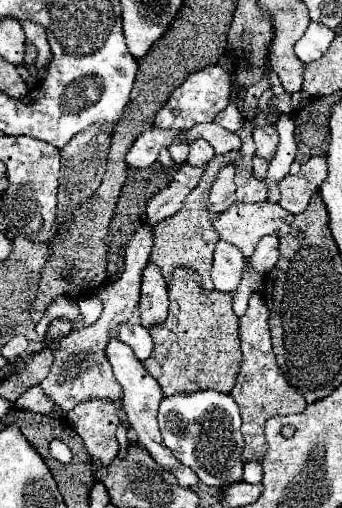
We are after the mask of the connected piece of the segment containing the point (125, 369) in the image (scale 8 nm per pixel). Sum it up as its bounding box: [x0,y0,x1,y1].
[106,338,198,488]

